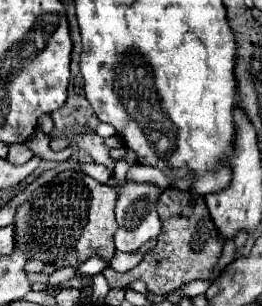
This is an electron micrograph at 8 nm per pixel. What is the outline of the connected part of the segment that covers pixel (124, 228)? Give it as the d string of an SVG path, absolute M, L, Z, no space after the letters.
M78 163L76 165L78 171L90 175L90 177L96 177L98 181L104 181L108 183L110 187L116 189L116 221L118 221L118 231L114 235L114 241L116 241L116 249L118 251L126 251L126 253L134 253L138 251L144 243L148 243L150 239L156 239L162 231L162 223L160 223L160 215L158 215L158 197L162 195L162 189L154 183L134 183L134 181L126 181L126 183L118 183L114 179L114 173L106 167L106 165L100 165L100 163Z

